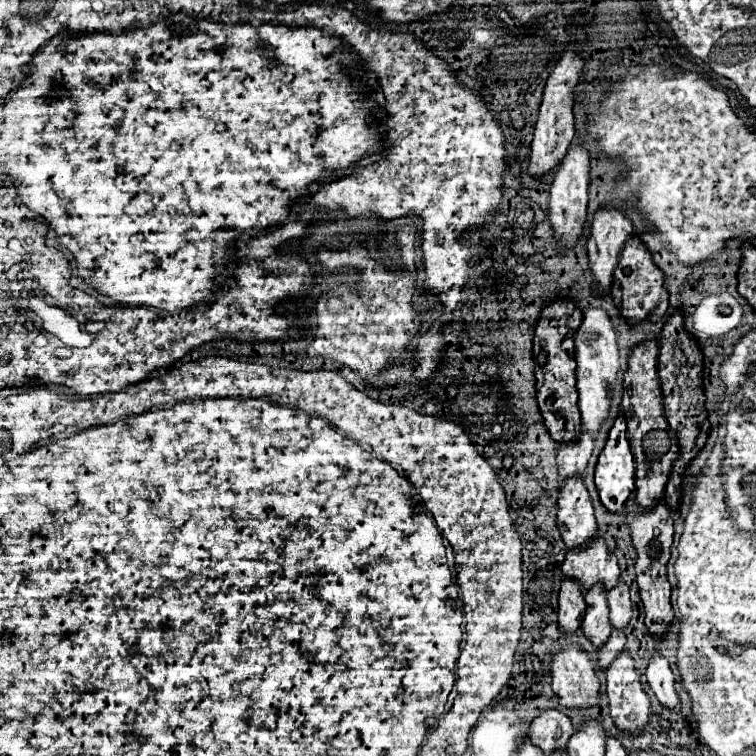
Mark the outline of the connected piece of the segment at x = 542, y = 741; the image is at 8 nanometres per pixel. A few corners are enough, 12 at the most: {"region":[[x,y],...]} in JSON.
{"region":[[544,709],[528,731],[546,755],[566,747],[572,721],[558,709]]}

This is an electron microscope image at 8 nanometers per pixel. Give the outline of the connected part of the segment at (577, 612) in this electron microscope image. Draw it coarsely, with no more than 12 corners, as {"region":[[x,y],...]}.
{"region":[[562,579],[558,625],[574,633],[584,617],[584,589]]}

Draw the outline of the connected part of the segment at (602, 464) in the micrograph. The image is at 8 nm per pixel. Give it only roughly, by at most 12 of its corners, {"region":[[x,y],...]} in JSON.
{"region":[[618,413],[594,481],[610,513],[634,491],[634,453]]}

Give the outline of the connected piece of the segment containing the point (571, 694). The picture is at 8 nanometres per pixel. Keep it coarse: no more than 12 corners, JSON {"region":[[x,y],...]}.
{"region":[[578,645],[554,653],[552,689],[562,707],[598,705],[600,681]]}

